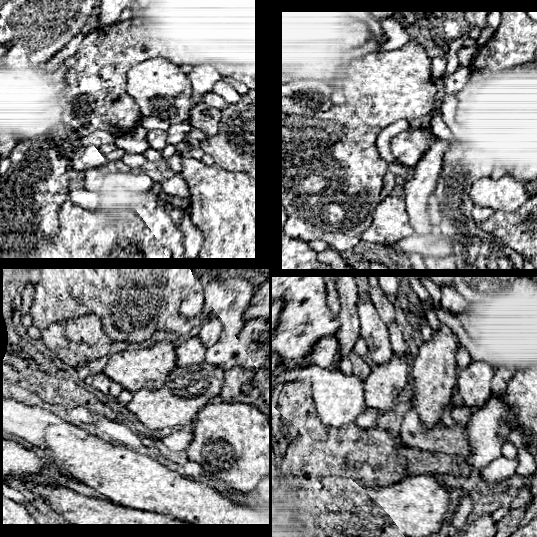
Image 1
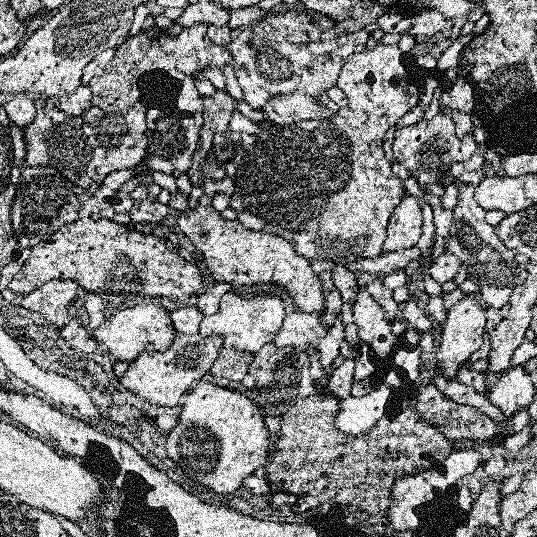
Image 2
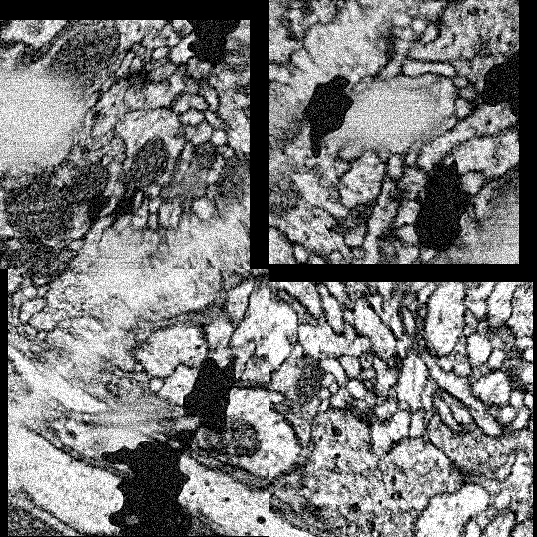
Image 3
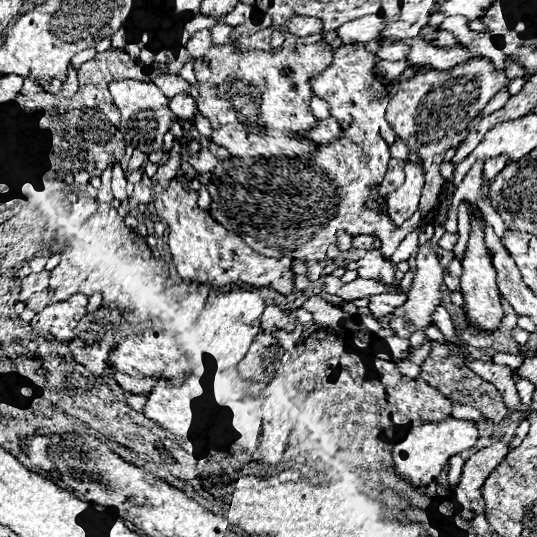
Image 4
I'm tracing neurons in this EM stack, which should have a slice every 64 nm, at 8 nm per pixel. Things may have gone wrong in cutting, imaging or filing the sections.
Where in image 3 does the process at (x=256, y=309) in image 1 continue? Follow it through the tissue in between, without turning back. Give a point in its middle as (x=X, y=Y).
(x=318, y=341)

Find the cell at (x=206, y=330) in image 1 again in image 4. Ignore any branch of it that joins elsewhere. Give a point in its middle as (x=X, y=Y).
(x=190, y=308)

